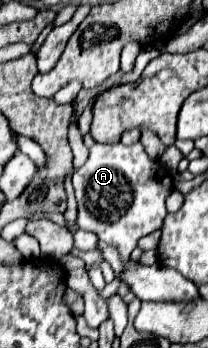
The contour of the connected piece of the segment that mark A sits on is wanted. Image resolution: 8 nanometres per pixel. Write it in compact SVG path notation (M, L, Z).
M141 142L125 146L95 144L89 160L73 172L73 188L77 196L77 226L97 234L99 240L115 244L121 258L127 260L139 238L161 230L167 216L165 200L173 190L173 178L159 160L151 160Z

